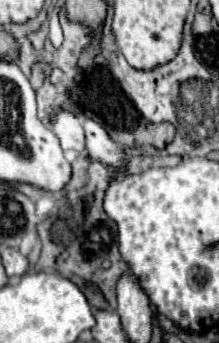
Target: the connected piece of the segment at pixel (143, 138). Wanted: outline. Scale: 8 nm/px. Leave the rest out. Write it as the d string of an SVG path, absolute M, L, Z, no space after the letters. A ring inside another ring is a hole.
M164 122L164 124L146 124L134 130L134 144L136 146L154 146L154 148L164 148L174 140L174 126Z

